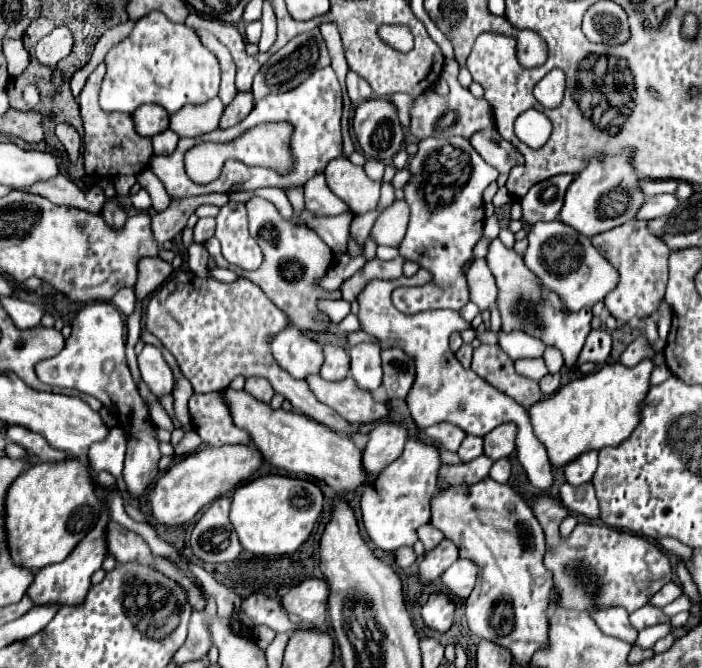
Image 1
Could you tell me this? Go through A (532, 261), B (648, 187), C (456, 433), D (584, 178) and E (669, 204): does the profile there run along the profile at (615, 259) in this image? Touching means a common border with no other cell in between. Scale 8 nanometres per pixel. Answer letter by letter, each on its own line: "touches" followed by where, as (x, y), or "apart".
A: touches (610, 264)
B: apart
C: apart
D: touches (611, 228)
E: touches (640, 220)

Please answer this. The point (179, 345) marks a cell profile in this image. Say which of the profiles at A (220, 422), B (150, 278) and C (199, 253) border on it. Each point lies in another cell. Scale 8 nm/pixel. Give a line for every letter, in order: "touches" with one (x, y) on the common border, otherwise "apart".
A: touches (206, 392)
B: touches (163, 282)
C: touches (197, 274)

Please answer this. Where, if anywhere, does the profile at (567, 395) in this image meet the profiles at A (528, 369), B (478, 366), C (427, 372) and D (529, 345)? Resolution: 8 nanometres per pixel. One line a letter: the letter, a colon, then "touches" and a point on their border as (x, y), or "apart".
A: apart
B: touches (534, 403)
C: touches (539, 440)
D: apart

